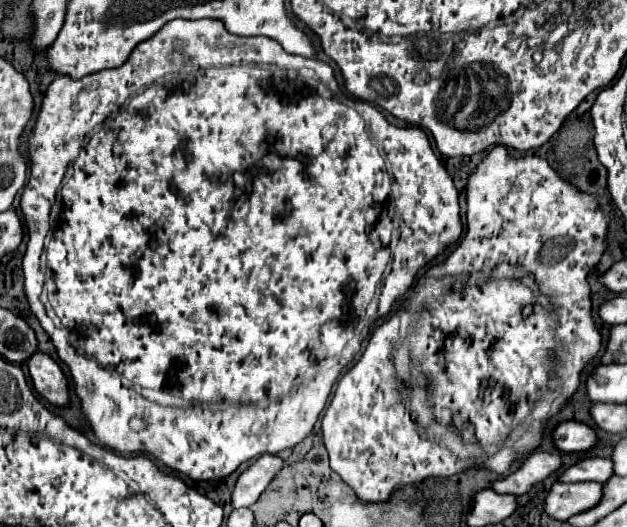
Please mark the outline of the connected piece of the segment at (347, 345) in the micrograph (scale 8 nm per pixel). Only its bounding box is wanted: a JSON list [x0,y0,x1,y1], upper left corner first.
[21,19,463,481]

